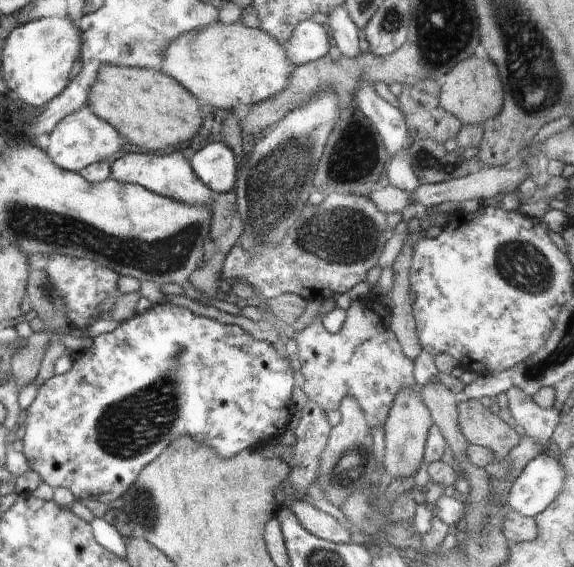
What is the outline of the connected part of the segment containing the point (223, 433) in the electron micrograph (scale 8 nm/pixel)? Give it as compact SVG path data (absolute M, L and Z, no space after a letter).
M170 302L152 304L141 314L136 312L129 320L122 321L112 332L94 337L90 348L73 355L73 363L72 368L66 373L52 376L37 388L32 404L28 406L21 419L26 425L21 447L29 468L40 476L42 482L54 489L60 486L68 488L75 495L76 500L90 498L108 504L122 497L124 492L136 482L140 471L154 458L158 458L158 454L164 452L164 448L180 436L190 436L194 441L214 448L218 456L230 458L246 448L270 445L273 439L277 439L285 432L294 413L292 401L292 390L295 387L294 371L290 368L288 360L274 349L272 344L256 340L238 325L222 324L206 316L198 316L186 306L181 307Z

